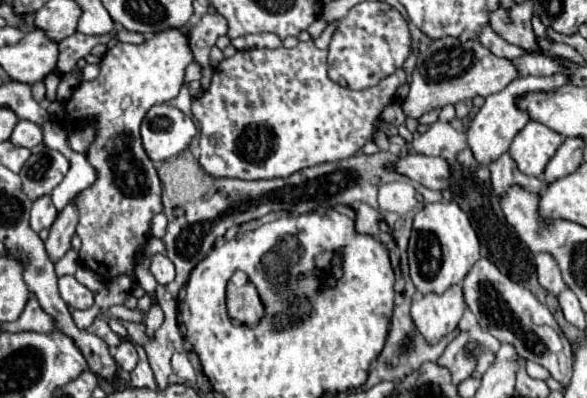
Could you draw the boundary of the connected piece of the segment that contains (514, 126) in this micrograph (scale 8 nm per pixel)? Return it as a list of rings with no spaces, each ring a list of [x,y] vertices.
[[[556,73],[552,77],[530,77],[528,75],[528,77],[518,77],[512,83],[508,83],[508,87],[504,87],[502,91],[494,93],[494,95],[488,95],[484,107],[474,115],[474,119],[470,121],[470,127],[468,127],[468,147],[472,149],[476,161],[482,167],[496,161],[502,153],[508,151],[510,141],[514,139],[514,135],[530,121],[530,117],[516,107],[516,99],[520,95],[536,93],[536,91],[552,91],[552,89],[564,85],[564,83],[570,83],[570,79],[560,75],[560,73]]]

